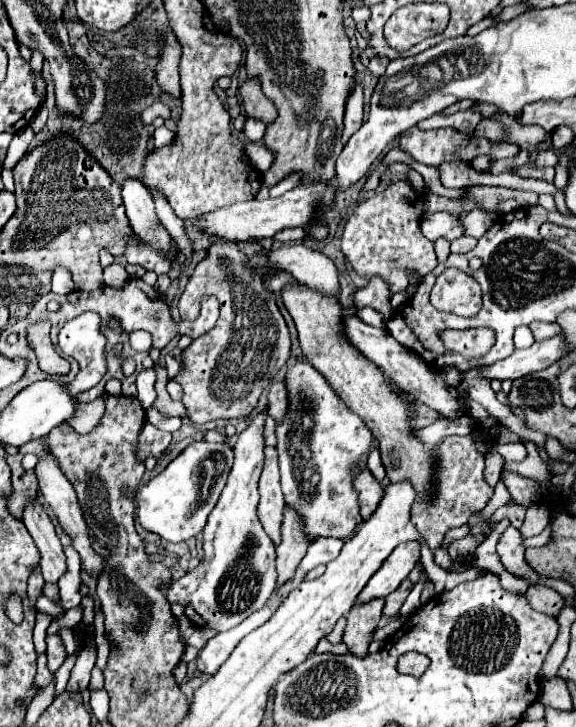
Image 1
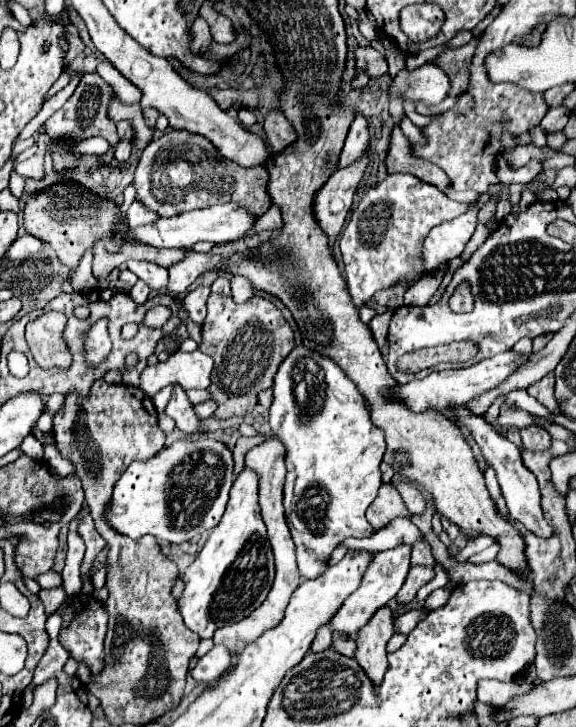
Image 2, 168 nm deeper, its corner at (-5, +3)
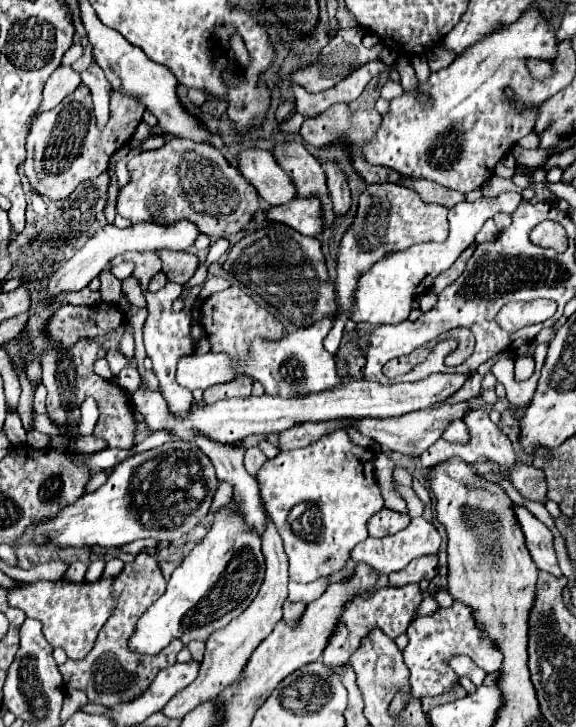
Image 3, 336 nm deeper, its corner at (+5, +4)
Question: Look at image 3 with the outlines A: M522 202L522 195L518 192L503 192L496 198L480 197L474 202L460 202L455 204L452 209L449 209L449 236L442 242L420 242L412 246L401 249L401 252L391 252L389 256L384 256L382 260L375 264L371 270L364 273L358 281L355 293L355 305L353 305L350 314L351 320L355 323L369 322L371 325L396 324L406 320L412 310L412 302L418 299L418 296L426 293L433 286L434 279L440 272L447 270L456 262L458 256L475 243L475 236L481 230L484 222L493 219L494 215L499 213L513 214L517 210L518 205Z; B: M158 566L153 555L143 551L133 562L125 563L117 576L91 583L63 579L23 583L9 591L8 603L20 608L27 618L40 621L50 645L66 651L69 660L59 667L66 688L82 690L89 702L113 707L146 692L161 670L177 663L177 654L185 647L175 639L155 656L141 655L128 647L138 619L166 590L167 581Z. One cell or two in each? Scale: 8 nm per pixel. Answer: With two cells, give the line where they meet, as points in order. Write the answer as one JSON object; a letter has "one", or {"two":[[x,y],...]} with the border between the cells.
{"A":"one","B":{"two":[[111,577],[110,595],[114,606],[110,614],[87,654],[79,660],[69,660]]}}

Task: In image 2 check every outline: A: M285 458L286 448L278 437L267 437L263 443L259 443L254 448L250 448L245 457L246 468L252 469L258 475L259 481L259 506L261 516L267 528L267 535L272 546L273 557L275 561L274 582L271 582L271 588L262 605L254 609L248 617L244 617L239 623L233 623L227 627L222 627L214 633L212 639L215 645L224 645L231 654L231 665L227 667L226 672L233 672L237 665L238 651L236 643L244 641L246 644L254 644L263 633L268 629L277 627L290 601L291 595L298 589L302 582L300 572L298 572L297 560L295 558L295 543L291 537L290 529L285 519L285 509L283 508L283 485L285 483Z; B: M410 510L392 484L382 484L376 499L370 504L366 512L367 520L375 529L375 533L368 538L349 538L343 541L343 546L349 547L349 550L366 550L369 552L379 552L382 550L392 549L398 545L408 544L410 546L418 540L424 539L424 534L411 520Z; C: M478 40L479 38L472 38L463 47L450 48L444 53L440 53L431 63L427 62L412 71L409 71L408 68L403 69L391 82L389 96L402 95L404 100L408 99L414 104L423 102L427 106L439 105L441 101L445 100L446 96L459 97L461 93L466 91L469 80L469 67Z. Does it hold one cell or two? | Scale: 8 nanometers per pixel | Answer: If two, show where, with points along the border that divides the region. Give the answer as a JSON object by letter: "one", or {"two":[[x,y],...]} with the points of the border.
{"A":"one","B":{"two":[[410,518],[404,516],[396,517],[385,527],[375,531]]},"C":{"two":[[431,63],[435,64],[446,75],[449,85],[447,95]]}}

